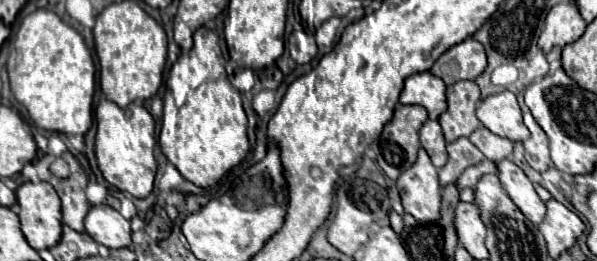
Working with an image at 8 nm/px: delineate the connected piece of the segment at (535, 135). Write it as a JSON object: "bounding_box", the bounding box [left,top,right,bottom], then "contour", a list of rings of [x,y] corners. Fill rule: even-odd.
{"bounding_box":[520,102,552,172],"contour":[[[524,102],[520,104],[522,106],[522,114],[524,114],[524,124],[526,128],[530,130],[530,138],[524,142],[524,148],[526,148],[526,162],[538,170],[538,172],[544,172],[552,166],[552,160],[550,160],[550,150],[548,150],[548,138],[544,134],[544,130],[536,124],[536,120],[532,118],[530,110],[524,106]]]}

